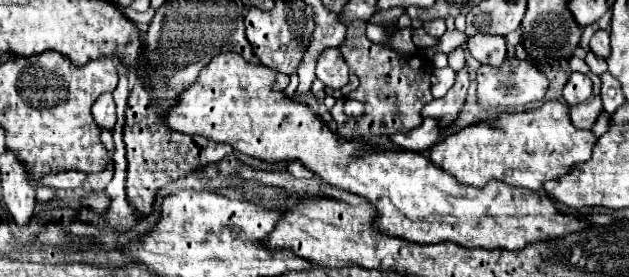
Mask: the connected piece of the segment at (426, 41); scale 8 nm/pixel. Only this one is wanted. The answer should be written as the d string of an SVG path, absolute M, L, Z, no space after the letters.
M416 28L416 30L414 30L412 40L414 40L414 44L416 44L418 48L432 48L432 46L438 42L438 38L428 36L428 34L426 34L422 28Z

